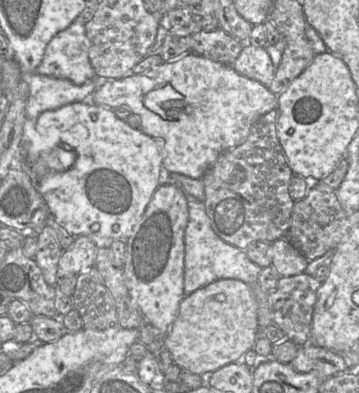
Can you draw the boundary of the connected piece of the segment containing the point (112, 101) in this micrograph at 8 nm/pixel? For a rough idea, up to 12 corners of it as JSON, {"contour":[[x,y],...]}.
{"contour":[[189,52],[92,93],[162,138],[194,179],[278,107],[277,95]]}

